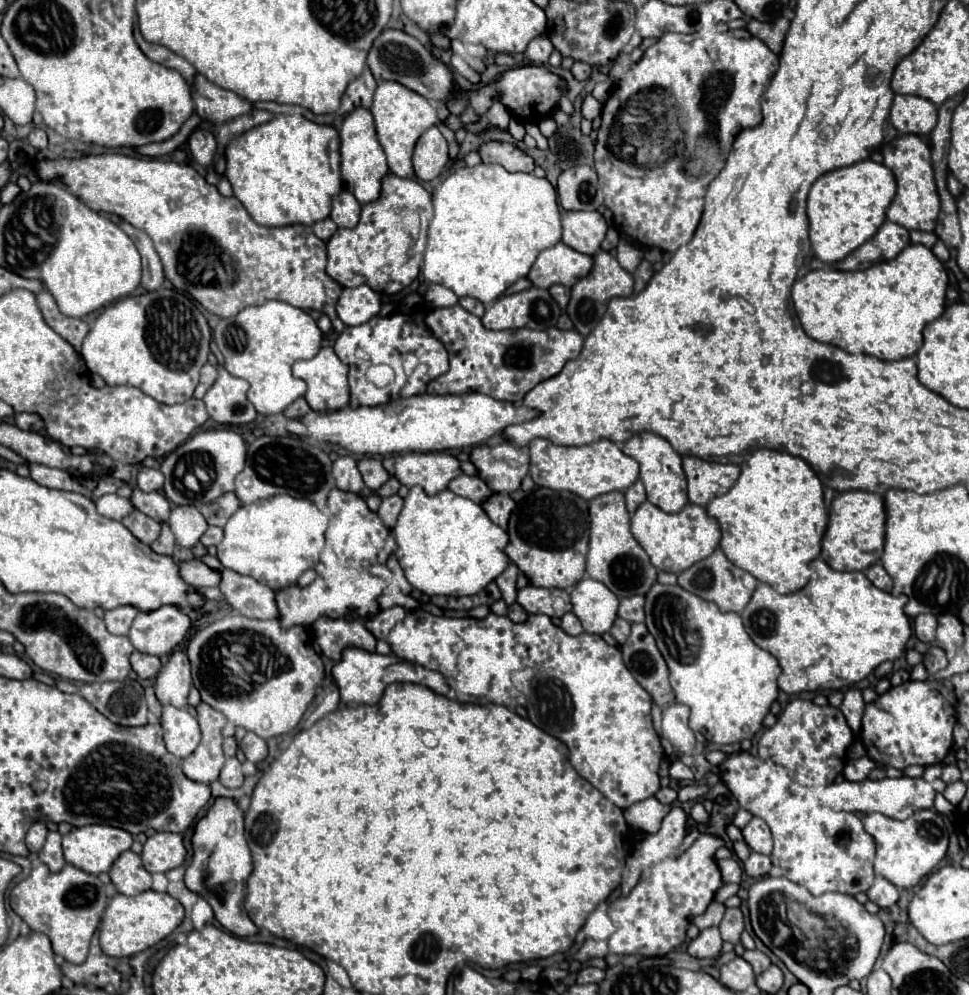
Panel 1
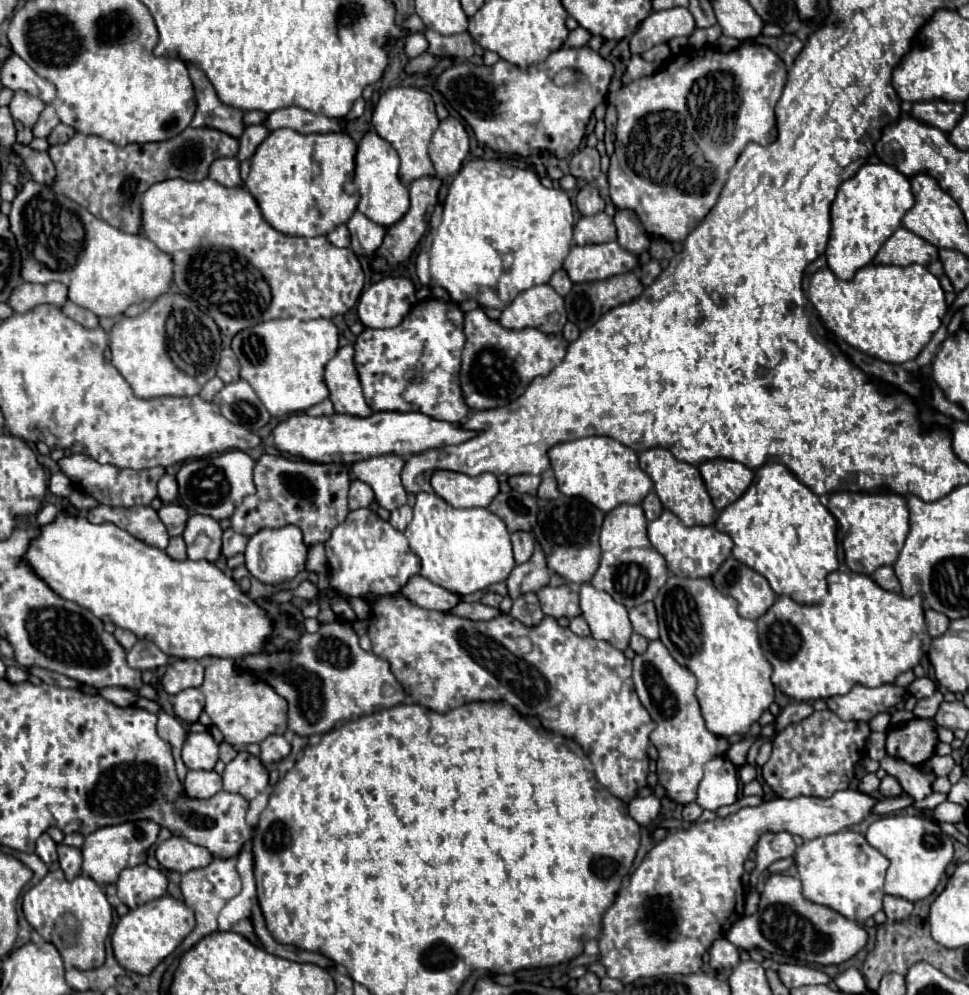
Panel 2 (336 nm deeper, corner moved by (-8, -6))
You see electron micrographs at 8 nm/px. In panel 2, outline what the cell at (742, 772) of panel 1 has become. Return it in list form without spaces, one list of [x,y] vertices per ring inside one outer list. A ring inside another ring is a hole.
[[[842,830],[824,838],[808,840],[796,848],[794,864],[796,862],[802,892],[810,902],[824,904],[856,922],[864,922],[882,908],[884,874],[890,862],[882,856],[882,852],[870,848],[862,834]]]

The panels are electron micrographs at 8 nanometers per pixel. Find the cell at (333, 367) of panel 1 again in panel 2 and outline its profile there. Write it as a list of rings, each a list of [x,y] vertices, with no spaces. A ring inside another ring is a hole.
[[[342,346],[336,356],[326,364],[324,382],[330,390],[330,400],[336,412],[350,416],[370,416],[372,410],[362,396],[362,386],[354,368],[354,348]]]

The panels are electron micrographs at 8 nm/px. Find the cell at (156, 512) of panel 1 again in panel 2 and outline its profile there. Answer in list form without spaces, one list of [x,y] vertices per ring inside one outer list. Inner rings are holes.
[[[172,502],[162,504],[162,508],[158,510],[158,516],[164,522],[164,526],[168,528],[170,536],[180,536],[186,526],[186,520],[188,520],[188,512],[180,504],[172,504]]]

